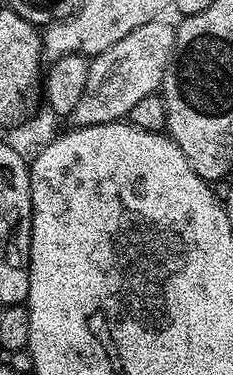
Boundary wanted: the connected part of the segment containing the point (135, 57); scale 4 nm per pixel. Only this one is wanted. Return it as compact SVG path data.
M159 17L140 25L140 29L132 29L132 33L128 33L128 37L120 37L120 41L112 45L112 49L104 49L104 53L90 59L88 85L84 88L76 109L72 109L68 117L74 127L125 120L141 99L155 94L161 88L164 73L174 52L175 24L165 23L166 21Z

